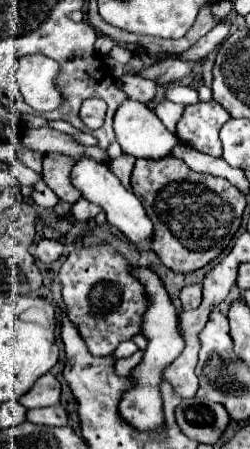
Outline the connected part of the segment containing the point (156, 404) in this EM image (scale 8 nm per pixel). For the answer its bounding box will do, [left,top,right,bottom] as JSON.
[120,266,184,432]

